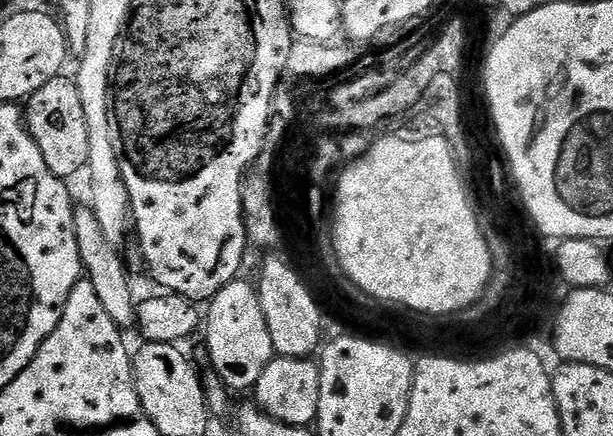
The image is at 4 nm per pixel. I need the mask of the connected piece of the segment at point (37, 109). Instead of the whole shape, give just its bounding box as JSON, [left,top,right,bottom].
[26,75,90,179]

